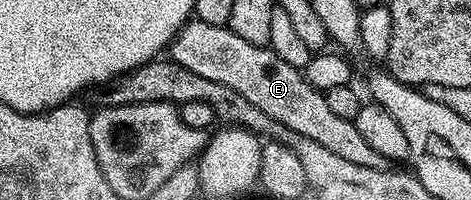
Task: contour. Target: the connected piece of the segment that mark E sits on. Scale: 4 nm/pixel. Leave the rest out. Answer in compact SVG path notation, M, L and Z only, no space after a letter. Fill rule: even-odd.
M192 19L173 39L170 57L188 71L202 75L202 79L210 79L238 91L242 99L254 103L254 107L270 115L270 119L290 127L290 131L298 135L306 135L306 139L314 139L314 143L322 143L326 151L342 155L342 159L349 163L359 163L361 167L389 168L388 160L378 155L366 139L362 139L356 122L340 118L326 103L323 92L314 88L301 70L290 67L286 59L278 59L270 47L246 43L246 39L238 39L238 35L225 26Z

